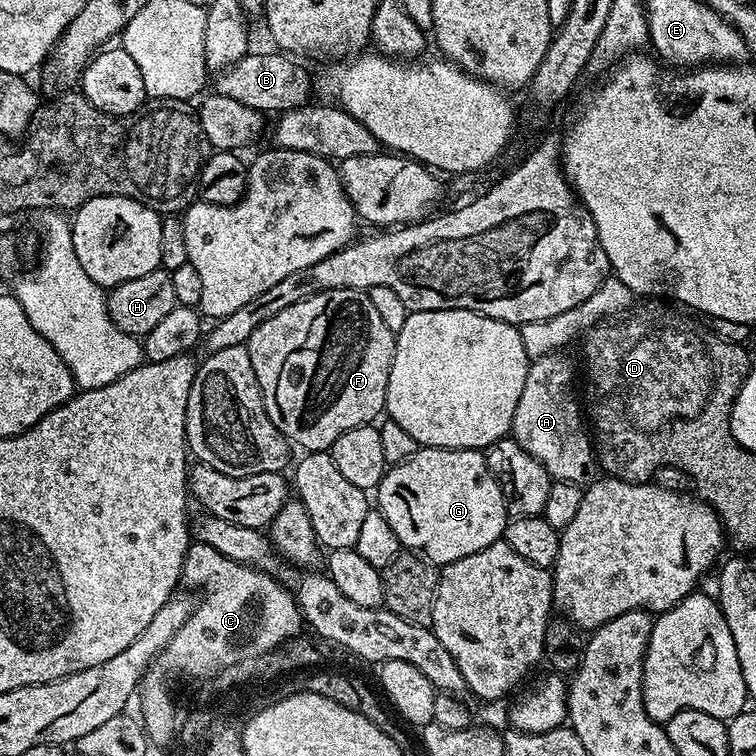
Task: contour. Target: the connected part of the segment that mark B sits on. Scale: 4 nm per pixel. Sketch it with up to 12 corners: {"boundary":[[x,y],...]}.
{"boundary":[[249,51],[215,91],[265,114],[309,103],[312,80],[291,55]]}

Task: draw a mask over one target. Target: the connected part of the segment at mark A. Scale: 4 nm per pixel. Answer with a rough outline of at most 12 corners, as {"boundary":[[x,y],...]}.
{"boundary":[[529,363],[510,436],[553,480],[580,484],[594,440],[577,365]]}

